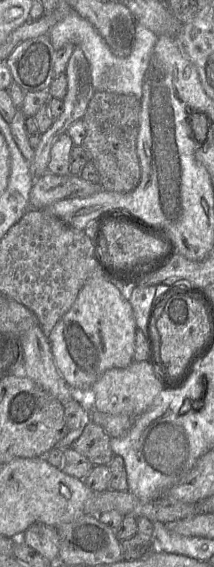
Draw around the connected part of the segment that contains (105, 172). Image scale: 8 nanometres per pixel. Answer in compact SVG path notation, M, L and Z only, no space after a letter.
M94 92L83 116L86 135L82 147L100 175L107 191L127 193L137 187L141 177L137 136L141 111L140 98L130 94Z

